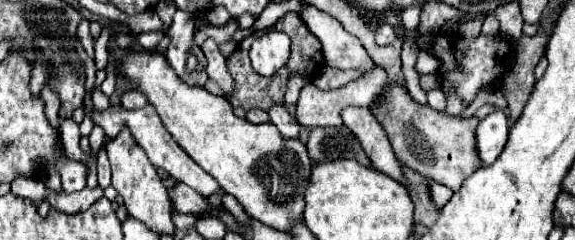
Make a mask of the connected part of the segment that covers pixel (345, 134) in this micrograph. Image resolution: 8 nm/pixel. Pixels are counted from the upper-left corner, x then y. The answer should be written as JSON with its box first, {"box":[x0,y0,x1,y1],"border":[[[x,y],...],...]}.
{"box":[306,127,370,167],"border":[[[312,127],[306,143],[308,155],[314,163],[338,161],[338,159],[356,159],[360,165],[370,167],[370,159],[362,151],[356,135],[352,145],[352,133],[348,127]]]}

